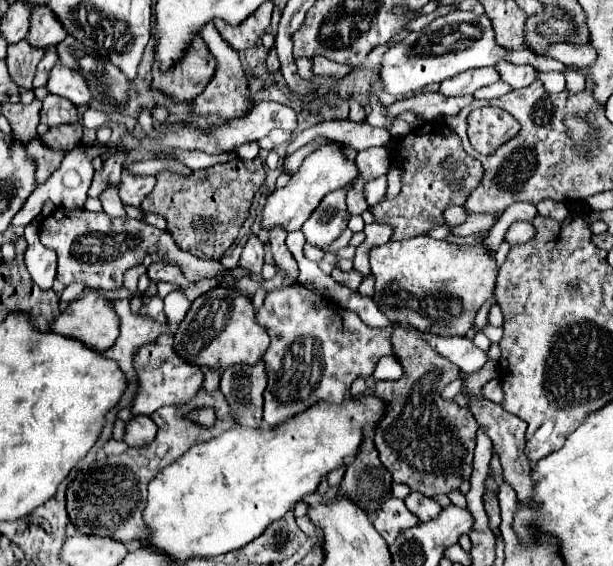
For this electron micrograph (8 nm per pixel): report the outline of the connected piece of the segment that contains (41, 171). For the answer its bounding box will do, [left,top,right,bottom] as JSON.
[27,139,61,185]

